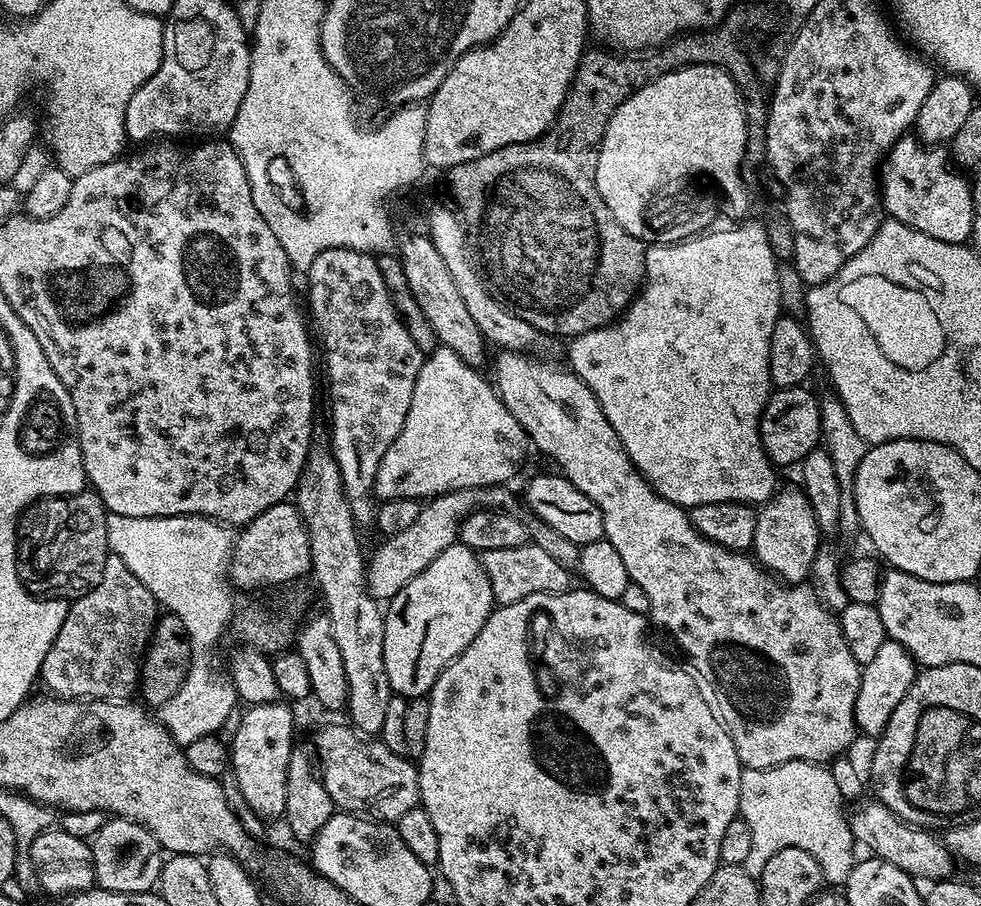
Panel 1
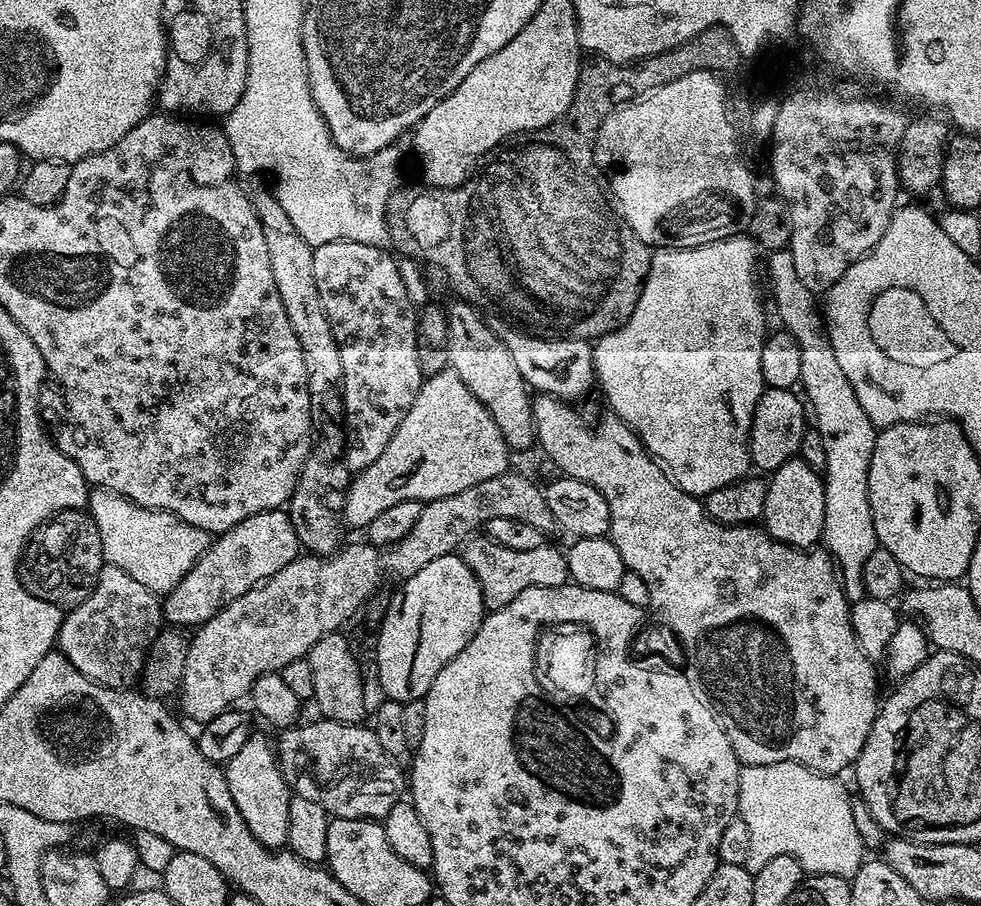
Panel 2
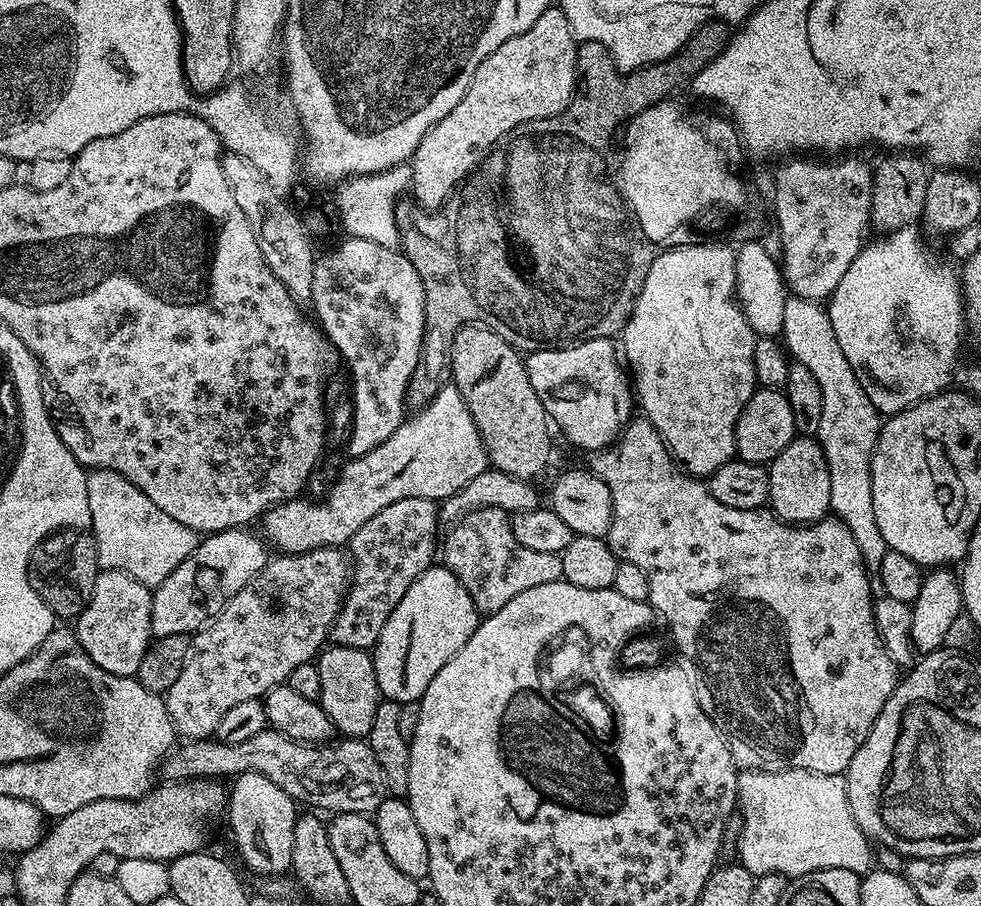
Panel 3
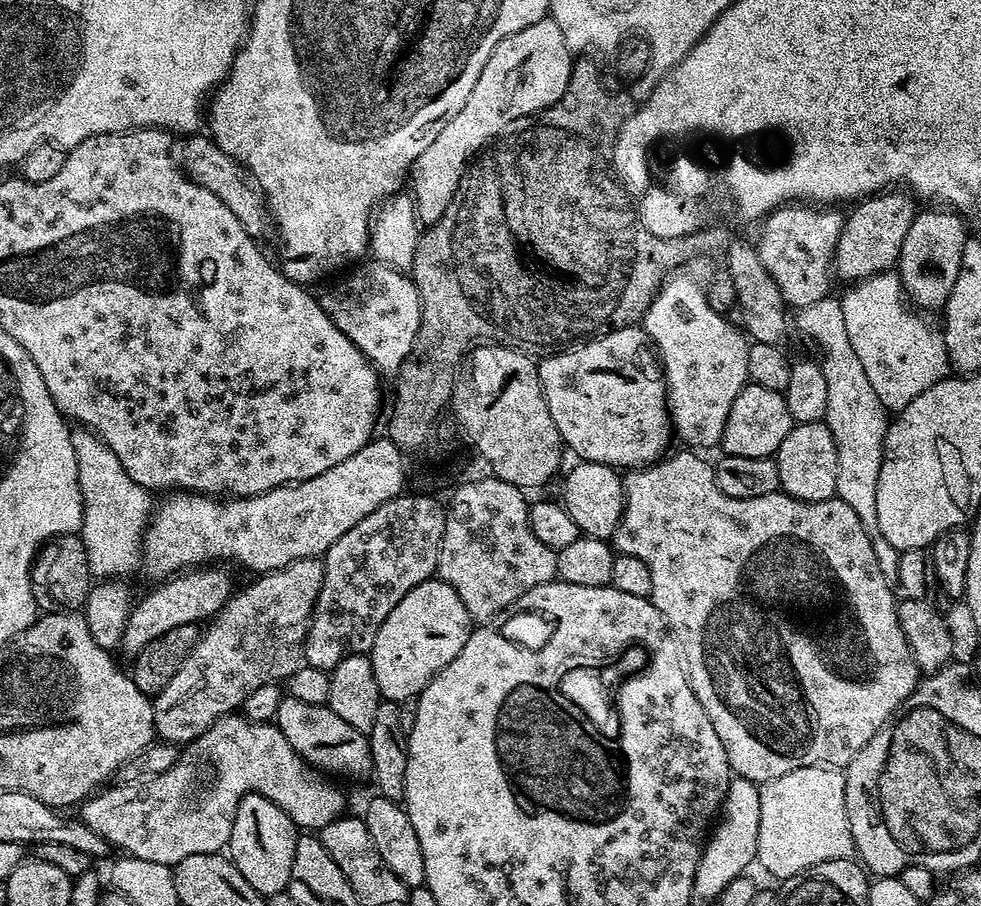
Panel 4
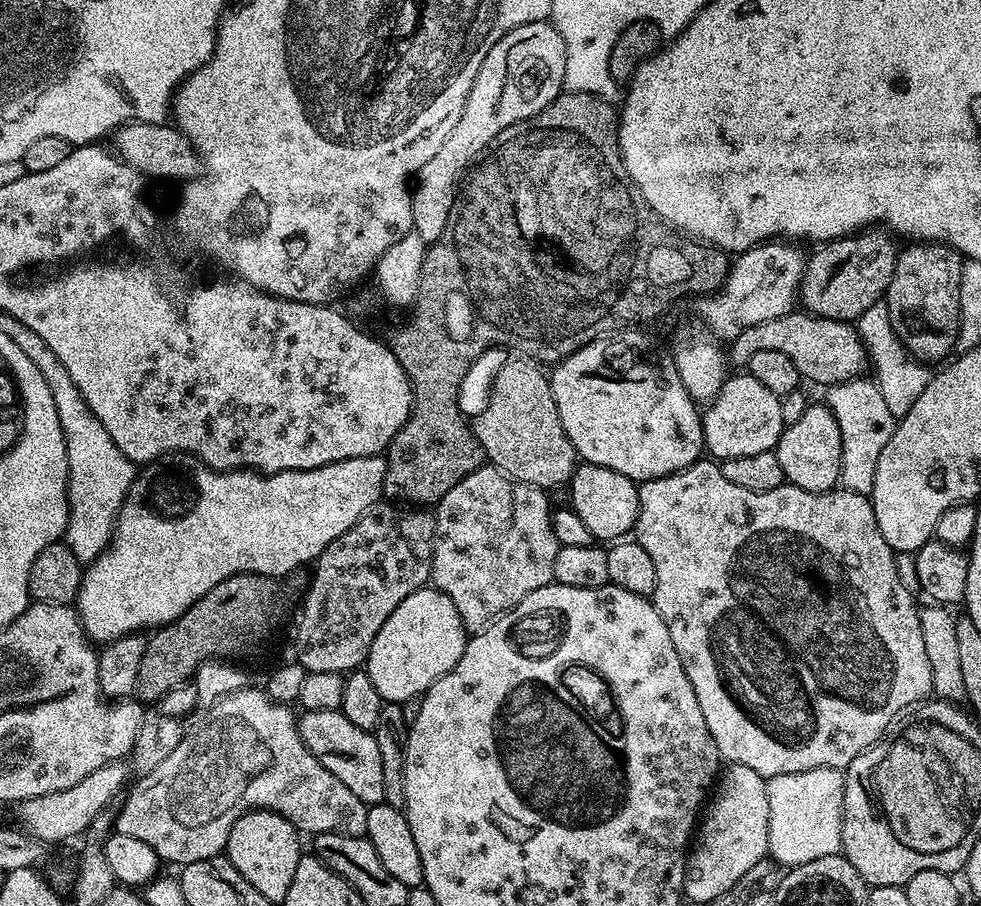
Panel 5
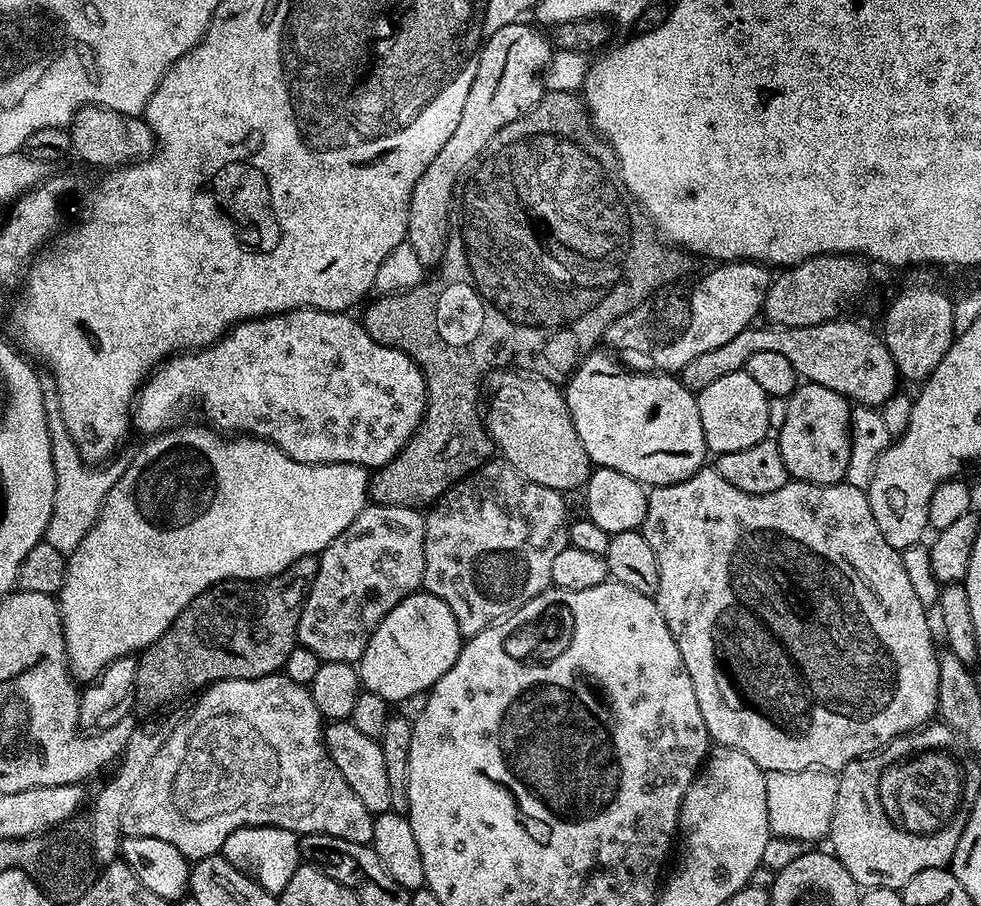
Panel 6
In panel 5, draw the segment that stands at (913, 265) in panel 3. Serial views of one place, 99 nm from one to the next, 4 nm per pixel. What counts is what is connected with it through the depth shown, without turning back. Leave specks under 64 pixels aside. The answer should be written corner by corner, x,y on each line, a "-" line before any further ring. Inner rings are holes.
881,302
870,306
870,310
866,310
866,314
862,314
859,320
855,321
854,327
868,352
871,371
876,371
874,379
882,390
882,398
886,398
890,414
897,418
904,417
906,410
910,410
910,406
918,402
918,394
926,390
930,379
929,365
917,360
900,341
890,322
887,303

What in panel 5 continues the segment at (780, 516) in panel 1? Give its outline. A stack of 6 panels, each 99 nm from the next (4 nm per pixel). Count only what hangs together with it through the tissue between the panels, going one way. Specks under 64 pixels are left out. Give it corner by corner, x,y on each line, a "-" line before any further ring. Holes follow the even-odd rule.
809,403
802,418
785,427
774,451
787,483
811,492
831,492
840,484
842,430
838,430
838,418
827,403

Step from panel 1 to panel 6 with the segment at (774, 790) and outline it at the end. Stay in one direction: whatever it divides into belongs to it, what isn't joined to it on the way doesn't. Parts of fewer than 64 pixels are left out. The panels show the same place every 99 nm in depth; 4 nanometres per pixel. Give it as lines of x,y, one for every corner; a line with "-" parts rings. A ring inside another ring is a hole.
807,768
804,772
769,772
764,777
766,782
766,810
771,835
784,836
787,840
820,840
829,835
834,818
834,802
838,798
839,779
831,771

